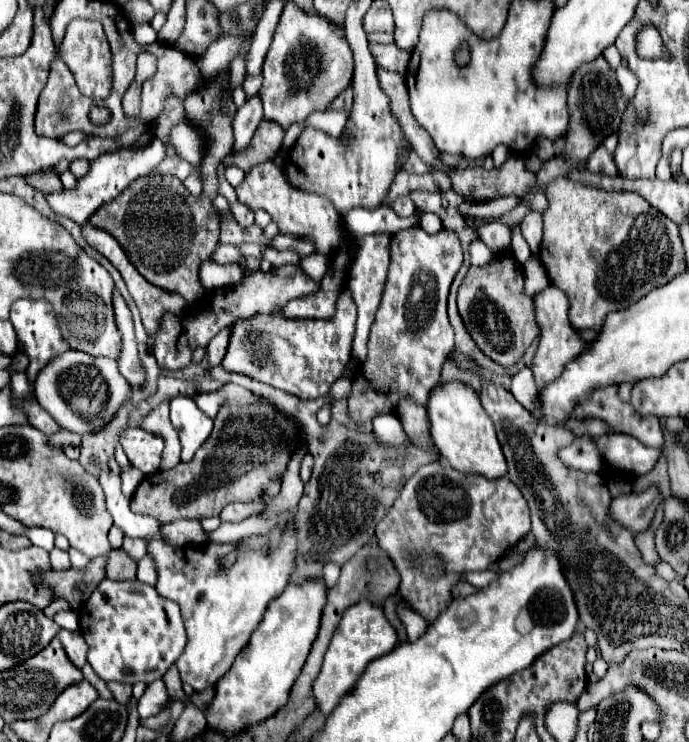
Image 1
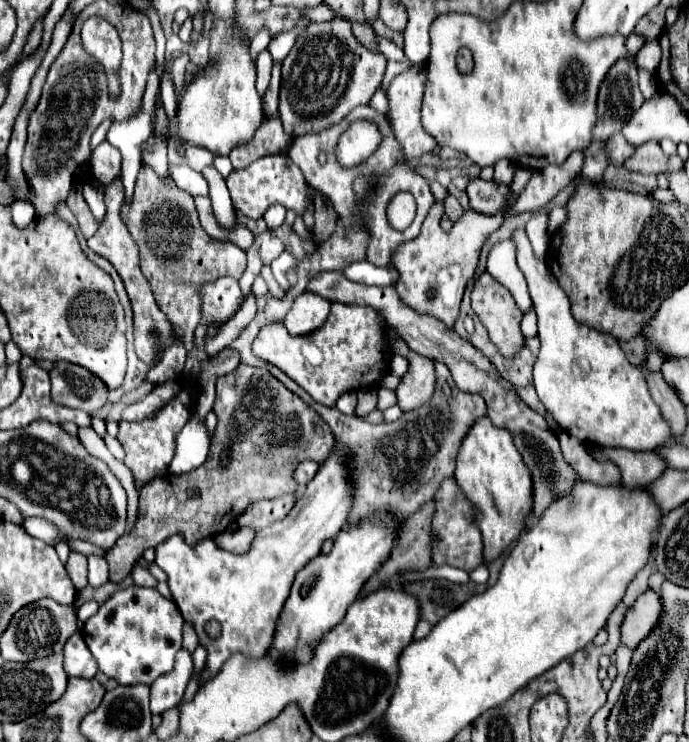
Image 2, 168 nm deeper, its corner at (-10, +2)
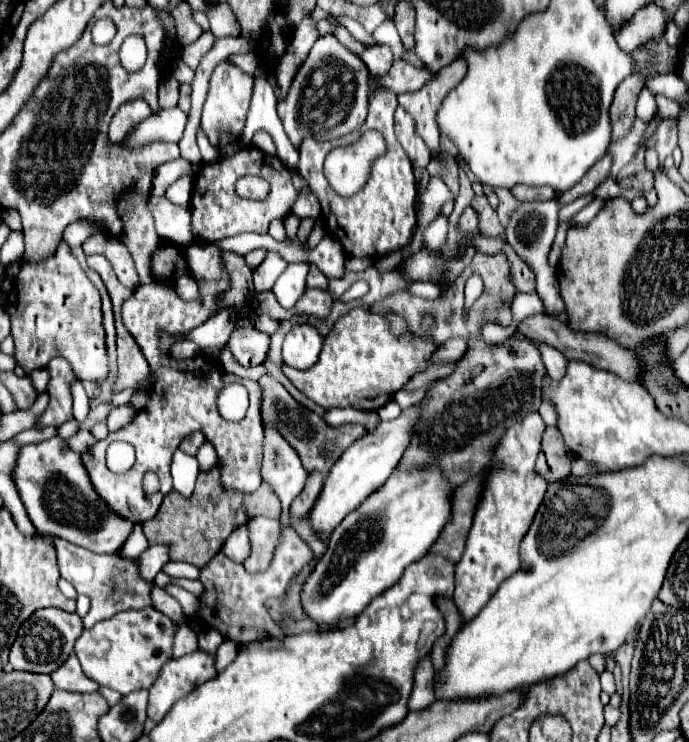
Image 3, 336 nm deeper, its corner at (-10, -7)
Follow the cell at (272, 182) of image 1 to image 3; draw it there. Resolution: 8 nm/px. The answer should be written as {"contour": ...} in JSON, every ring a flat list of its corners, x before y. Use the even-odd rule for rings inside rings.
{"contour":[[245,147,243,151,237,151,233,157,219,157,215,161,201,163,199,171,193,175,193,195,191,195,193,237,205,243,215,243,225,237,233,237,247,231,267,233,269,223,273,219,283,219,291,211,295,197,297,191,291,183,289,169,277,157,269,157,257,147],[243,175,259,175,267,179,271,185,269,197,265,201,241,199,235,193,235,181]]}

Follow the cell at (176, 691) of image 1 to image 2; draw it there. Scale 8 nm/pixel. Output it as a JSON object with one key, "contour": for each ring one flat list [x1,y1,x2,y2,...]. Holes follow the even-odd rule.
{"contour":[[185,624,185,626,183,626,183,648,185,648,187,652,193,652,197,646,199,646,199,642,197,642,195,630,193,630,189,624]]}

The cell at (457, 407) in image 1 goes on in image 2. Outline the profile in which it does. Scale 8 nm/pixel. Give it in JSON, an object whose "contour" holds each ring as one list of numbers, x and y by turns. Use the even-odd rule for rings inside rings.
{"contour":[[477,418,461,442,455,480,479,510,477,522,483,532,485,562,491,562,521,534,531,514,531,476,511,434,505,428,493,426,489,418]]}

